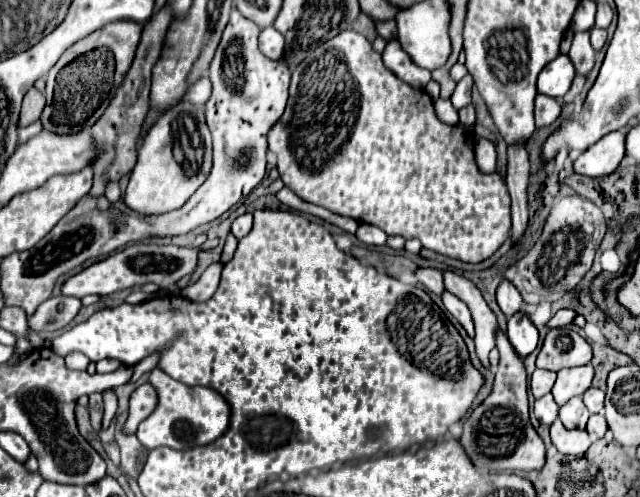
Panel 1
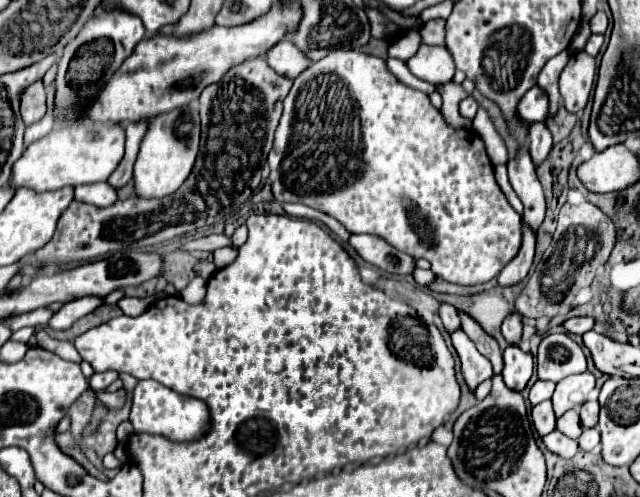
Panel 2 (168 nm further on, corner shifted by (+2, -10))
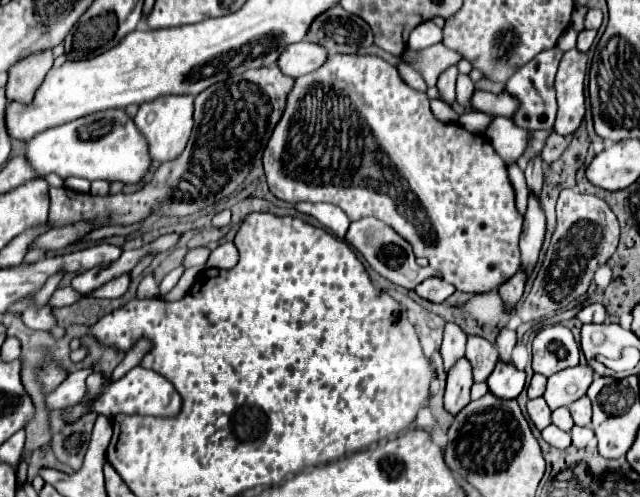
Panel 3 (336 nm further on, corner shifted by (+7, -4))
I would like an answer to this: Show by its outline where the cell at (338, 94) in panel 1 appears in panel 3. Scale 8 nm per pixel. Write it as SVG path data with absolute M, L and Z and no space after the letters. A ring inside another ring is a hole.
M331 54L321 68L317 68L311 74L299 76L293 82L293 88L287 94L287 106L281 114L281 120L277 122L273 136L263 152L263 166L269 190L285 202L329 202L339 206L351 222L361 218L377 218L391 226L401 238L405 238L411 246L415 256L425 256L429 260L429 266L441 274L443 280L453 284L457 290L463 292L487 292L491 288L497 288L501 282L505 282L513 272L519 268L519 234L523 216L515 208L515 194L507 178L505 162L495 154L495 150L489 146L489 140L481 134L473 134L465 130L457 122L441 122L433 116L429 108L429 98L423 92L413 90L409 84L405 84L397 72L395 66L385 62L379 56L361 56L361 54Z

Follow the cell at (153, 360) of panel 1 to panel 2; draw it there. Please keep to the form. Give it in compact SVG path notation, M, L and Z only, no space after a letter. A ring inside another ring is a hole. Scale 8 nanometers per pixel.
M124 390L118 392L96 392L96 398L106 404L106 408L120 408L124 404Z

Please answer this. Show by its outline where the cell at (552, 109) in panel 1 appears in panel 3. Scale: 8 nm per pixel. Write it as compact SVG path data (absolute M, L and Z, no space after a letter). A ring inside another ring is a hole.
M535 156L529 160L527 168L525 168L525 178L527 178L527 186L531 188L531 192L535 192L539 196L541 192L541 184L543 184L543 170L541 170L541 156Z

